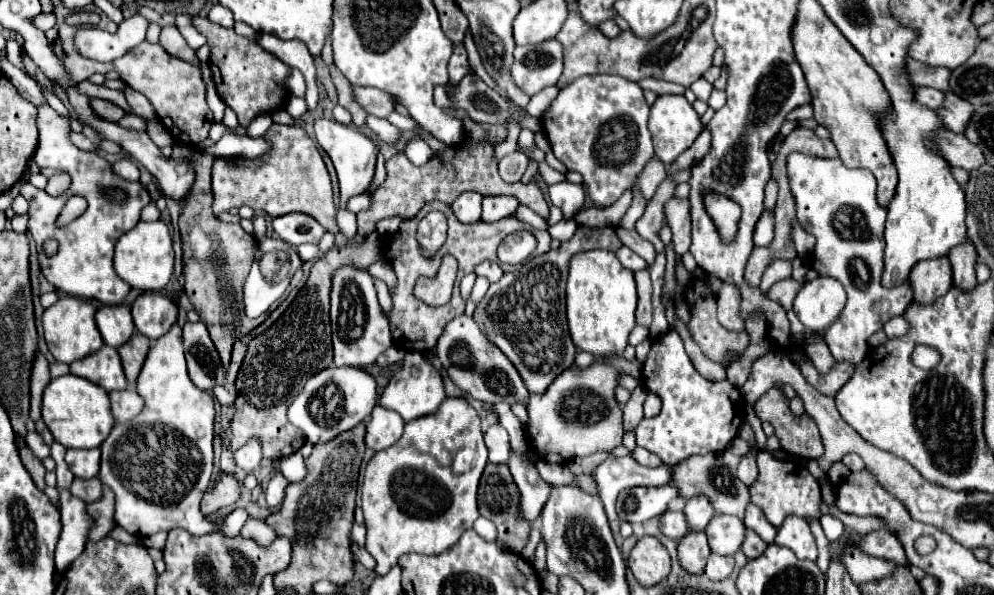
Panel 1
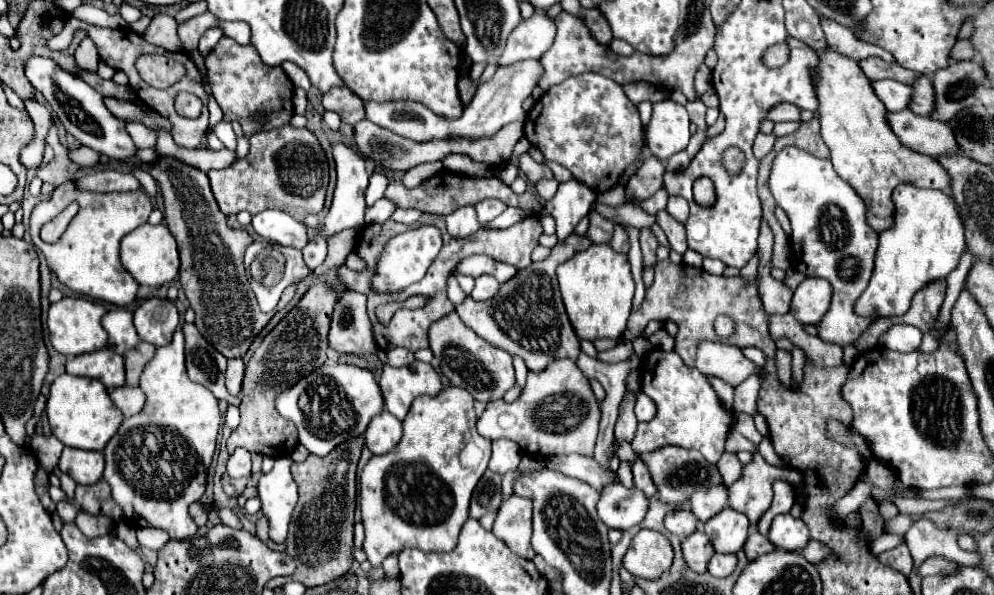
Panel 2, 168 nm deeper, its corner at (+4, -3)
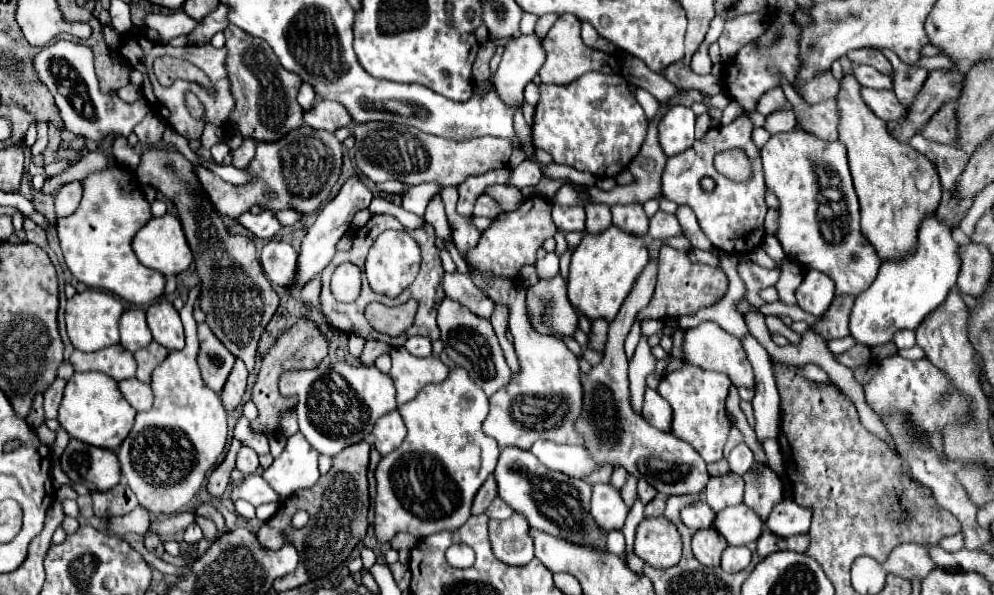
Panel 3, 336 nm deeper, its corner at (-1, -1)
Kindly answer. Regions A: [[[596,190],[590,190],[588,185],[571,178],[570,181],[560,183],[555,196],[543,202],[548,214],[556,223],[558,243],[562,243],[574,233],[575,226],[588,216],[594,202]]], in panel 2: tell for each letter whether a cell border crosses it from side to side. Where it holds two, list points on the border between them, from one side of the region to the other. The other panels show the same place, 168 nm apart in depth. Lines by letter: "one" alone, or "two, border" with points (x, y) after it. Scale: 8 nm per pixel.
A: one

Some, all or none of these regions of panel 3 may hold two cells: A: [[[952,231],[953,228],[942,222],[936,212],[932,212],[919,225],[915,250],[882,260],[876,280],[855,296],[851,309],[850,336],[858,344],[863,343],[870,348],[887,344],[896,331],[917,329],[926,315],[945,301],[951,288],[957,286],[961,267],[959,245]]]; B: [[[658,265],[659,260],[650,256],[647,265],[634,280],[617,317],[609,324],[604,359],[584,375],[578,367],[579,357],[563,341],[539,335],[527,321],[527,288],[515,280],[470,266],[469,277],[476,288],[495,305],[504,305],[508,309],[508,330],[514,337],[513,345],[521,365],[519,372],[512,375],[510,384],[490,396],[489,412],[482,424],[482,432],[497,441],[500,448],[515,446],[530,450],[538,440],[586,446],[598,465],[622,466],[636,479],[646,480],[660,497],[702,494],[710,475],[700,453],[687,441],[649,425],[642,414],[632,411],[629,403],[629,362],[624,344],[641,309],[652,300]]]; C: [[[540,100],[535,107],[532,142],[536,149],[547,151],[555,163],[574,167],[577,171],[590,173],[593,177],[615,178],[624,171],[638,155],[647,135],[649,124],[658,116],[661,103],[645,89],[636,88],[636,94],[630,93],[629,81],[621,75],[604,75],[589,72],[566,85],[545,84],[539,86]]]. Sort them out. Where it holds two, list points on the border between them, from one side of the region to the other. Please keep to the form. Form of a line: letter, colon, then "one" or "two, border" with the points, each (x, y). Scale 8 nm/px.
A: one
B: two, border (582, 375), (582, 410), (576, 422), (576, 430), (581, 435), (584, 445)
C: two, border (635, 94), (634, 97), (649, 123)

